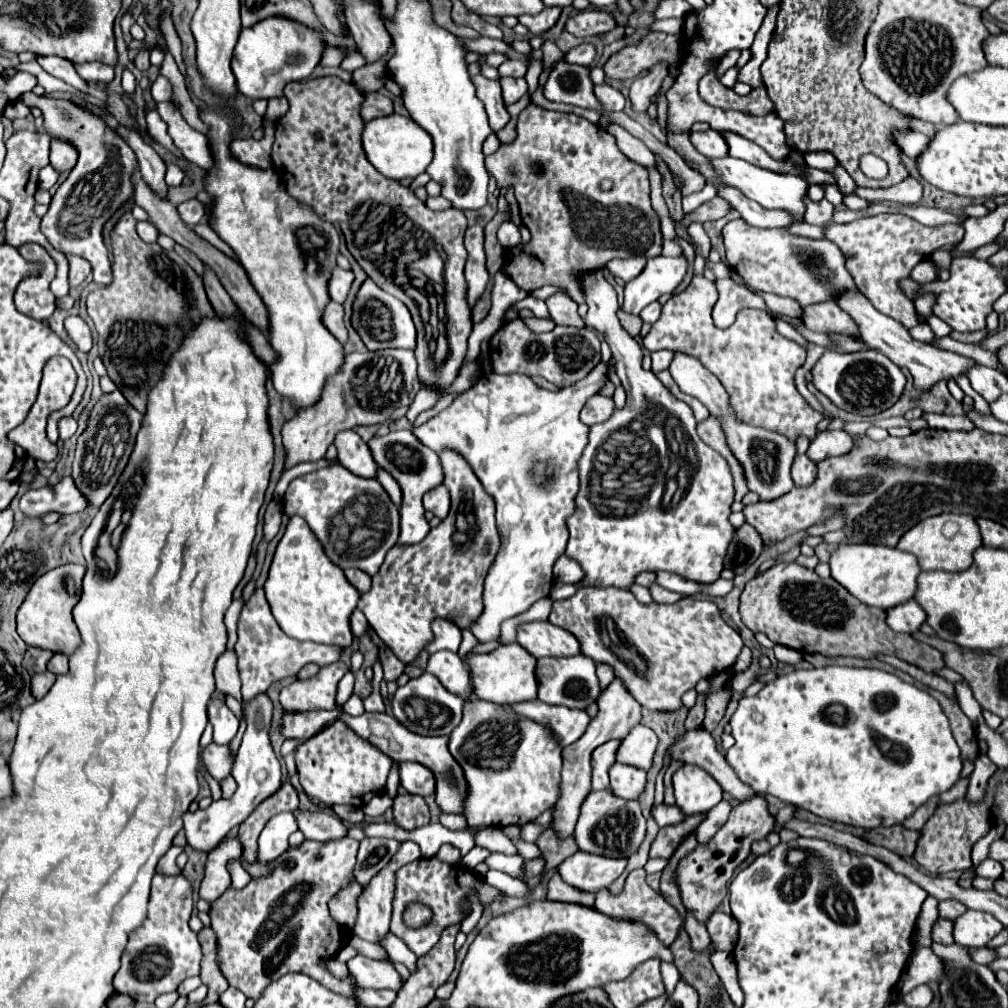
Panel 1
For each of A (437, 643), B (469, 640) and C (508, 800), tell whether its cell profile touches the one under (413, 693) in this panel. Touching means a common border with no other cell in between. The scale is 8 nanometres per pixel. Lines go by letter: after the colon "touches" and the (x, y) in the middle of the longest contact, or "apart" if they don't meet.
A: apart
B: apart
C: touches (460, 720)

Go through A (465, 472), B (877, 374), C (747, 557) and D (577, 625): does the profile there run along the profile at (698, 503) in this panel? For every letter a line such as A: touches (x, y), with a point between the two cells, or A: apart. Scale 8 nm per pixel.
A: apart
B: apart
C: touches (727, 548)
D: touches (590, 586)

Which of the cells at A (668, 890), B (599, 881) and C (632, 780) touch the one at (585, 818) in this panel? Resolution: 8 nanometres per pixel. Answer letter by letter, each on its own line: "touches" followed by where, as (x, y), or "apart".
A: apart
B: touches (601, 855)
C: touches (621, 797)

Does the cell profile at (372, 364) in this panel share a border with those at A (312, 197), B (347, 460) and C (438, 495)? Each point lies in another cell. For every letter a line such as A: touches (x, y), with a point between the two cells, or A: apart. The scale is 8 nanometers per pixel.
A: touches (416, 367)
B: touches (339, 431)
C: apart

